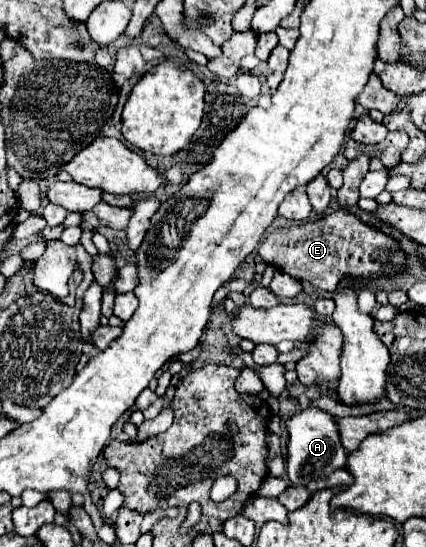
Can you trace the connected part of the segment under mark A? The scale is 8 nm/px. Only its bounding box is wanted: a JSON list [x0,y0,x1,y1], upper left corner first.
[287,408,347,486]

